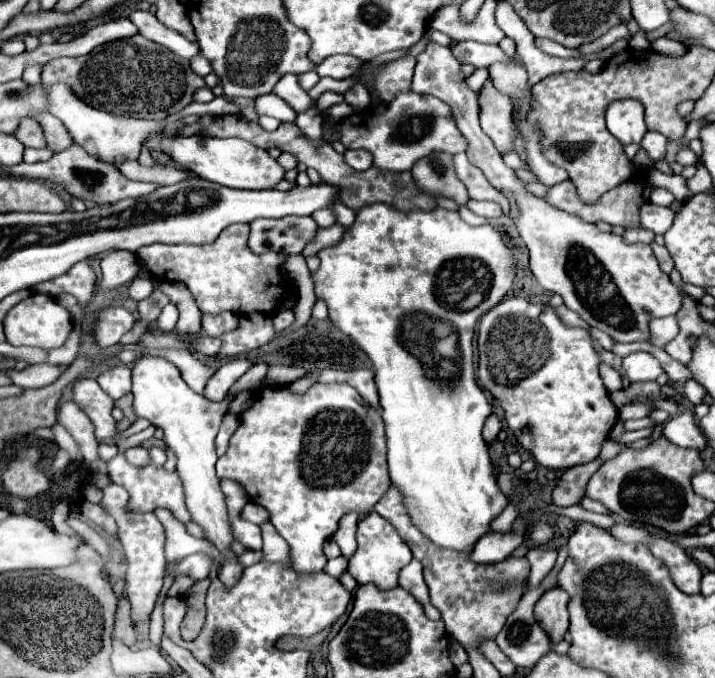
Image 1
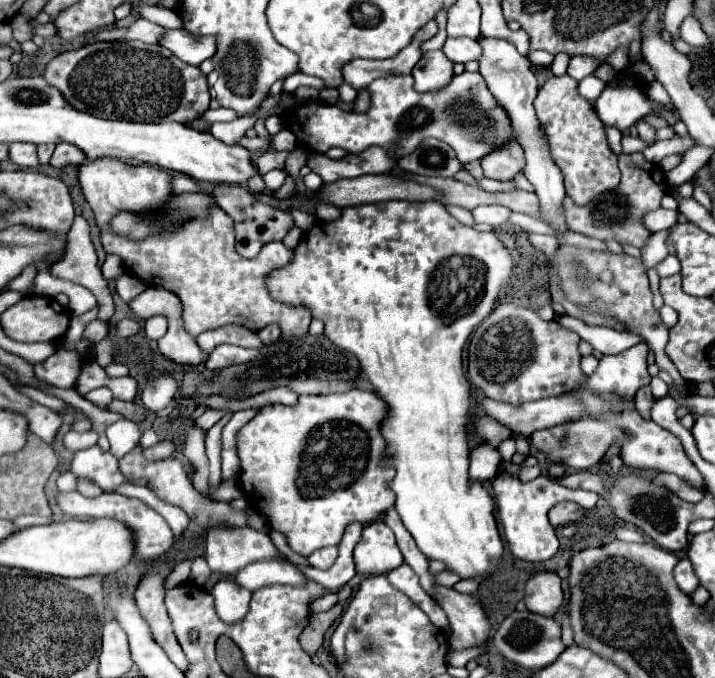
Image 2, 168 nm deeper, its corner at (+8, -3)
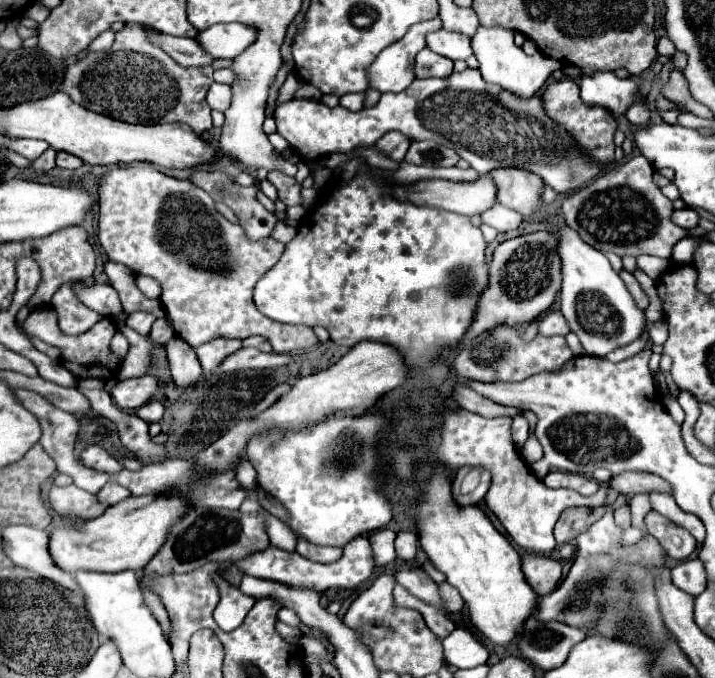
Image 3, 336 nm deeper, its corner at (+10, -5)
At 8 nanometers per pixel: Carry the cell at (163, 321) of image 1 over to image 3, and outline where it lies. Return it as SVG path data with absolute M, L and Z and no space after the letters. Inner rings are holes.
M167 317L157 319L157 321L153 323L153 329L151 329L149 335L151 335L151 339L157 341L159 345L165 345L167 341L171 341L171 339L175 337L175 333L173 333L173 323L171 323Z

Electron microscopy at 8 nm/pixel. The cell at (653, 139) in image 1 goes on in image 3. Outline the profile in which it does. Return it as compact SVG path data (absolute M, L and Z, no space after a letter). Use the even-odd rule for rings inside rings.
M641 101L641 103L633 103L633 105L627 109L625 117L627 117L633 125L647 125L647 123L649 123L649 109L647 109L647 105L645 105L643 101Z

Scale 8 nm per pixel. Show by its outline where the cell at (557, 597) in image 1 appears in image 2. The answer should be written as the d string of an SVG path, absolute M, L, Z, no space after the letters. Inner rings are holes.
M535 573L527 581L525 605L531 613L543 617L555 617L557 609L563 603L563 589L561 579L557 573Z

